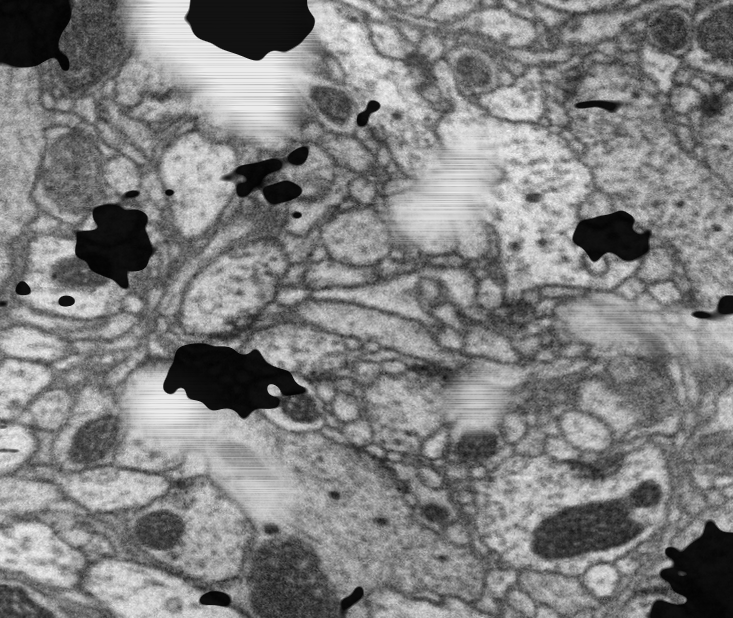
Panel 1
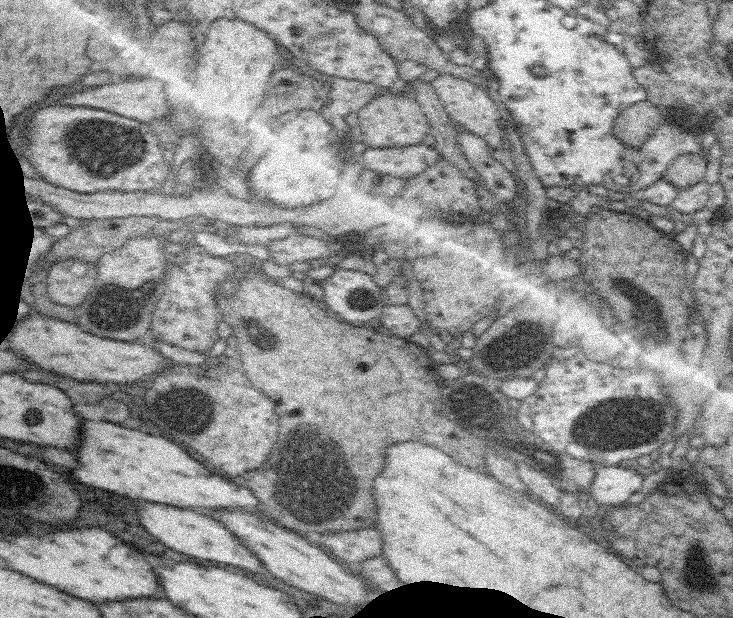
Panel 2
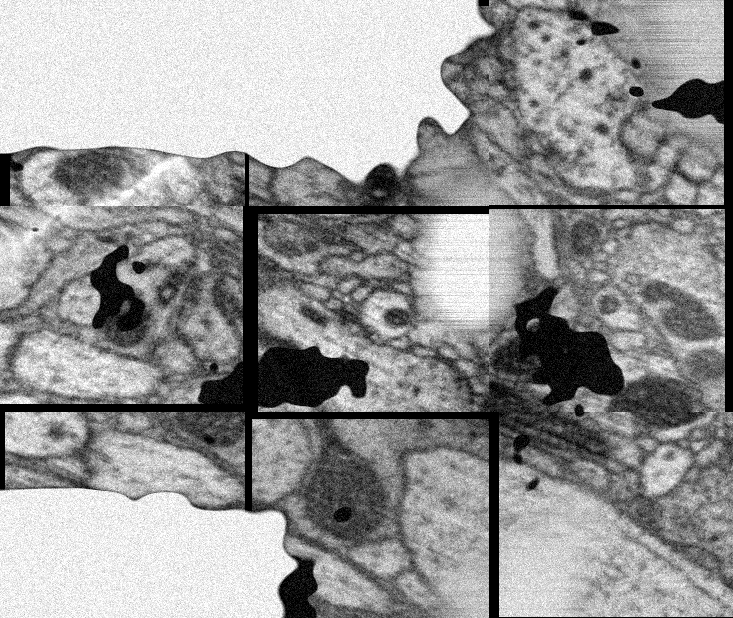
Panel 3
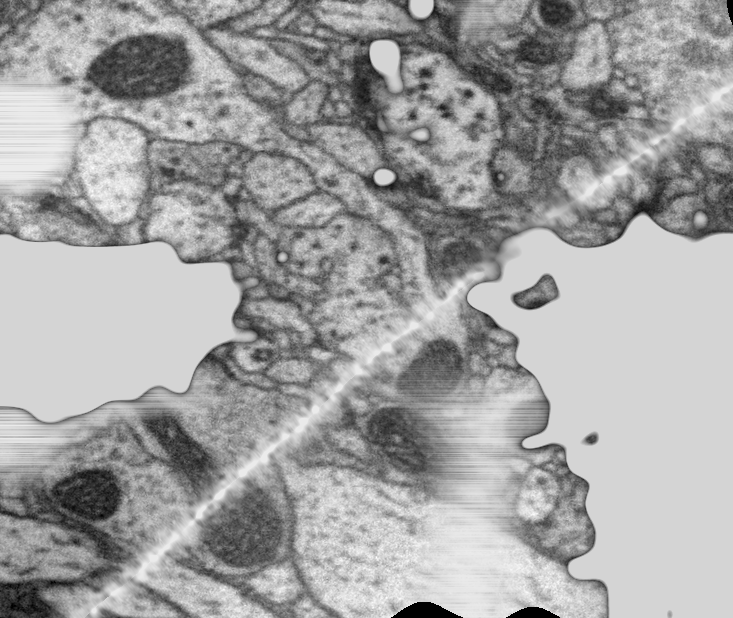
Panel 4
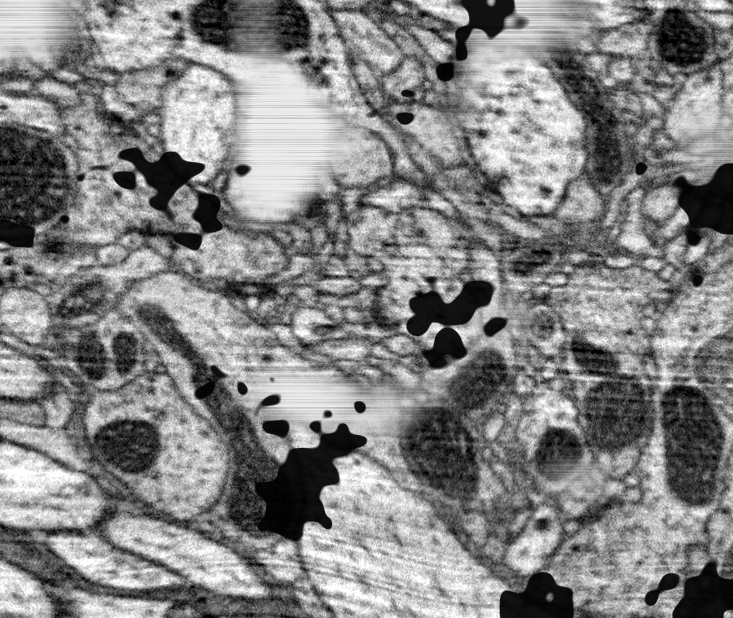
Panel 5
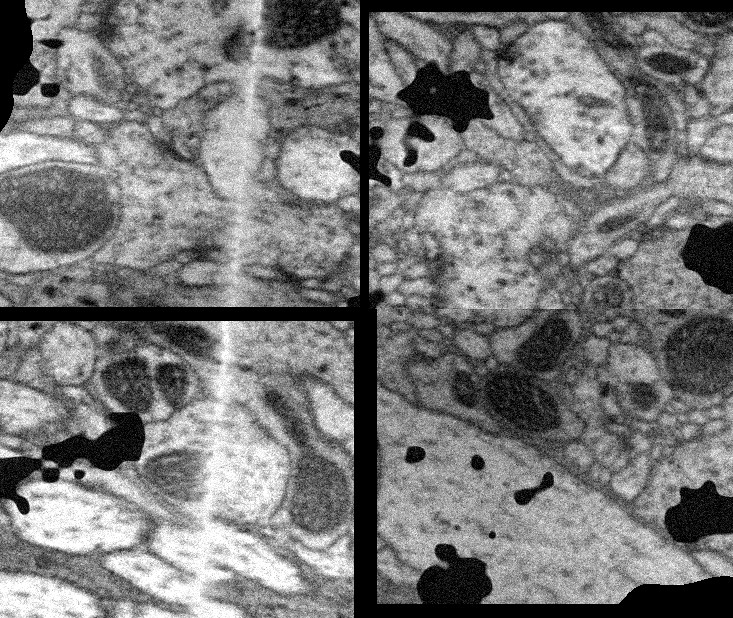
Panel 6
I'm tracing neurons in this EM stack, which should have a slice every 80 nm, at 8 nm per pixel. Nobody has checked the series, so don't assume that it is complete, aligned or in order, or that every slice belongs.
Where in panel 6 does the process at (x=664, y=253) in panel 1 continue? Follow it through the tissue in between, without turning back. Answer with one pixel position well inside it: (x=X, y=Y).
(x=722, y=145)

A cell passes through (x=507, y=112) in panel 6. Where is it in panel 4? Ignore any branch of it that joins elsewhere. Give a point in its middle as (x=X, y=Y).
(x=351, y=146)

